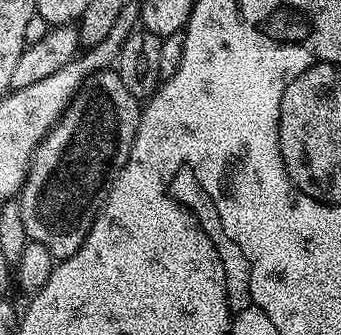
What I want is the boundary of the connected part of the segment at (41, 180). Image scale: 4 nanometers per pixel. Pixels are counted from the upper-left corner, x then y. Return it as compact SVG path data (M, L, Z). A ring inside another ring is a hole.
M115 68L103 69L100 73L88 77L76 97L66 107L58 123L42 139L28 167L28 177L18 194L22 211L22 227L26 227L29 241L42 243L46 251L57 259L74 255L86 239L94 219L100 213L114 179L120 174L134 143L138 123L142 112L141 102L122 83Z

